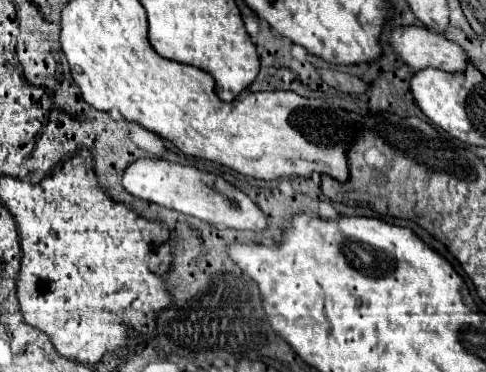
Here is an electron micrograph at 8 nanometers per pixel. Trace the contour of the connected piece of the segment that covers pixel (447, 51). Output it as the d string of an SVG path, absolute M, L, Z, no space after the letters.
M393 27L389 33L389 45L395 55L411 69L419 71L425 67L437 67L443 71L463 71L469 61L467 53L447 41L443 35L423 27Z

